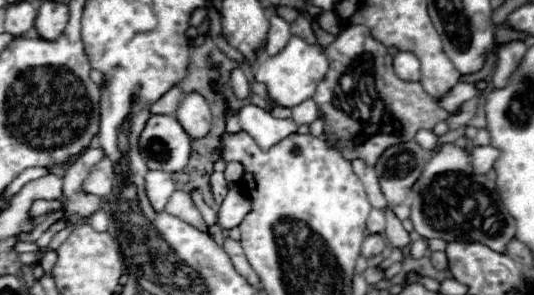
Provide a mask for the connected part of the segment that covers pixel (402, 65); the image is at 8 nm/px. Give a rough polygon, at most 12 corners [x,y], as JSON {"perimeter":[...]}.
{"perimeter":[[397,53],[393,69],[403,81],[419,81],[419,59]]}

